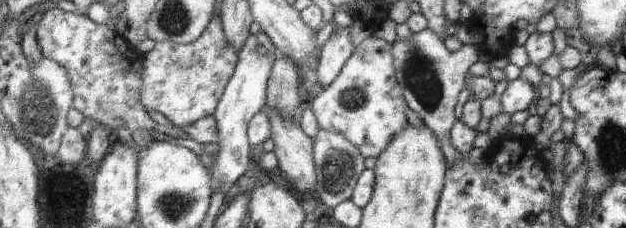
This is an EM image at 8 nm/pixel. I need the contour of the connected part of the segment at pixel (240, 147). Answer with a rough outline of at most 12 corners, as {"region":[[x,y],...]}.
{"region":[[251,34],[215,117],[222,140],[214,193],[251,167],[253,118],[268,105],[277,58]]}

